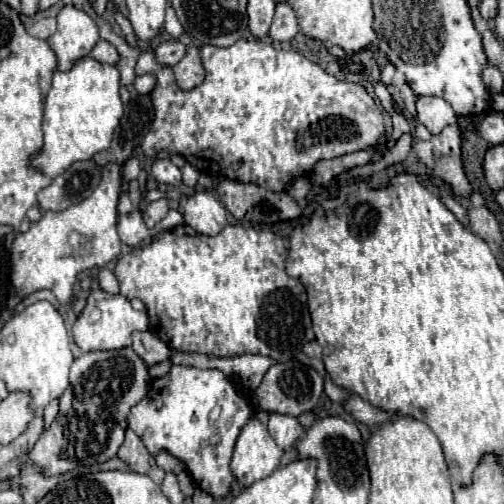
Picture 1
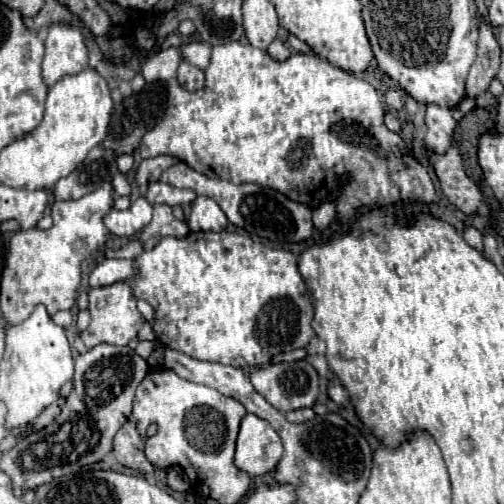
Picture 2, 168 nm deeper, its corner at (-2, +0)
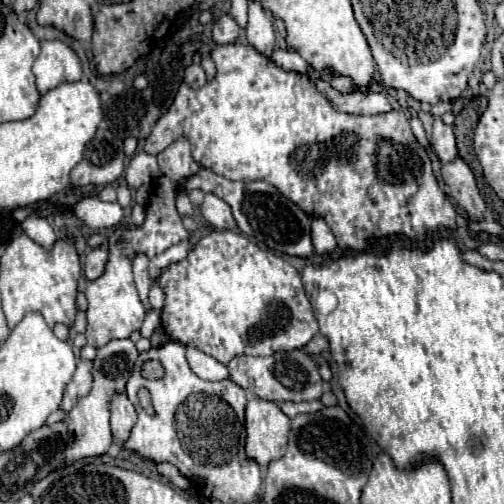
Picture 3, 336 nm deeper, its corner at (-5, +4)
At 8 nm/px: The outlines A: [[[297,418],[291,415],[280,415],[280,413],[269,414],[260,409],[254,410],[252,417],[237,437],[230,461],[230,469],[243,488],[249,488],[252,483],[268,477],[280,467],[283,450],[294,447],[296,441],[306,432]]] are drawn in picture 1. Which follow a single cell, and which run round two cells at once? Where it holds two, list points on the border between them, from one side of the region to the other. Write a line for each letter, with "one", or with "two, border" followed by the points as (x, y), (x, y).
A: two, border (270, 414), (267, 419), (267, 430), (282, 450)

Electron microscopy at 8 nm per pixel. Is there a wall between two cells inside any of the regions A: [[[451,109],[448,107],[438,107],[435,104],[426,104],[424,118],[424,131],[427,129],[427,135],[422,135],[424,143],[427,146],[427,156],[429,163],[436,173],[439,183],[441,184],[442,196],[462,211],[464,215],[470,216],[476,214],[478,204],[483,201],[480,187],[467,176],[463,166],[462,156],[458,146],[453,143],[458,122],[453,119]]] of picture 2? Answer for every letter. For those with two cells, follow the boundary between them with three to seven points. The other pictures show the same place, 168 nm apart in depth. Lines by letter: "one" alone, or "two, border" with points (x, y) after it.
A: two, border (453, 143), (443, 153), (427, 148)

